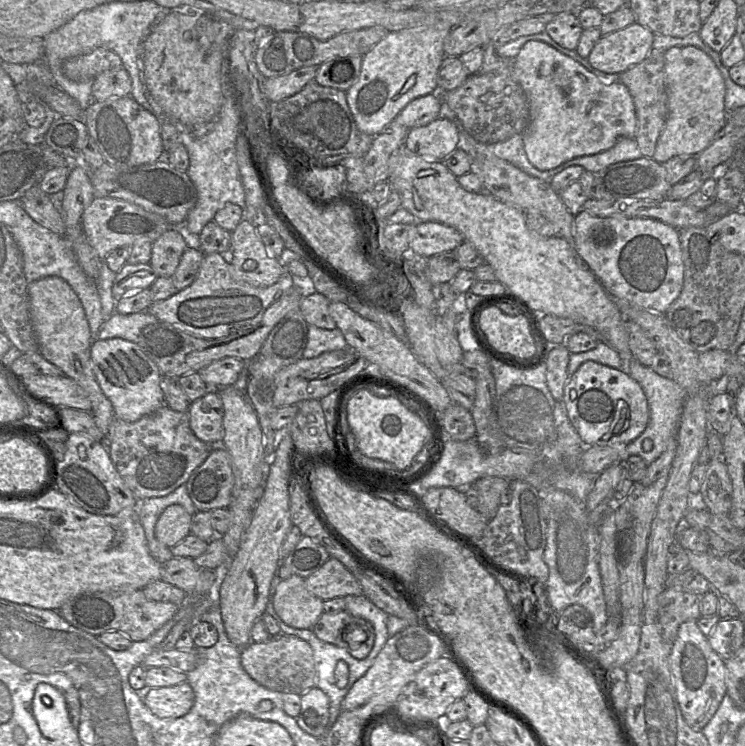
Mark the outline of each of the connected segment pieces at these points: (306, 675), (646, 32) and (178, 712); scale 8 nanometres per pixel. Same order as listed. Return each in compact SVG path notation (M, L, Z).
M280 634L264 643L251 642L240 653L241 665L261 686L280 693L303 694L316 686L317 673L311 646L297 636Z
M634 22L623 29L602 35L587 59L602 72L620 74L646 58L653 48L653 38L651 30Z
M189 683L168 687L147 688L143 703L161 719L176 719L186 715L194 705L195 695Z

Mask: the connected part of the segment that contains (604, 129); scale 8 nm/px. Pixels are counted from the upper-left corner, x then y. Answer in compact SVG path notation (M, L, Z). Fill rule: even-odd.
M541 41L522 46L512 60L512 72L529 103L530 123L522 138L535 168L551 170L575 157L608 150L621 138L635 138L635 106L623 83L602 82L583 65Z

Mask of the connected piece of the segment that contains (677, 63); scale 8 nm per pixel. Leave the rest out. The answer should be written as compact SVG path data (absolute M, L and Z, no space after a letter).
M676 46L666 50L664 58L668 117L652 157L661 164L675 156L697 156L728 121L724 78L708 54L695 46Z

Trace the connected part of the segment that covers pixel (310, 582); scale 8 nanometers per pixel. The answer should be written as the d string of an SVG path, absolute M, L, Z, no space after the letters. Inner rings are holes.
M330 557L317 571L306 577L305 585L310 593L323 601L363 594L363 589L353 573L333 557Z

